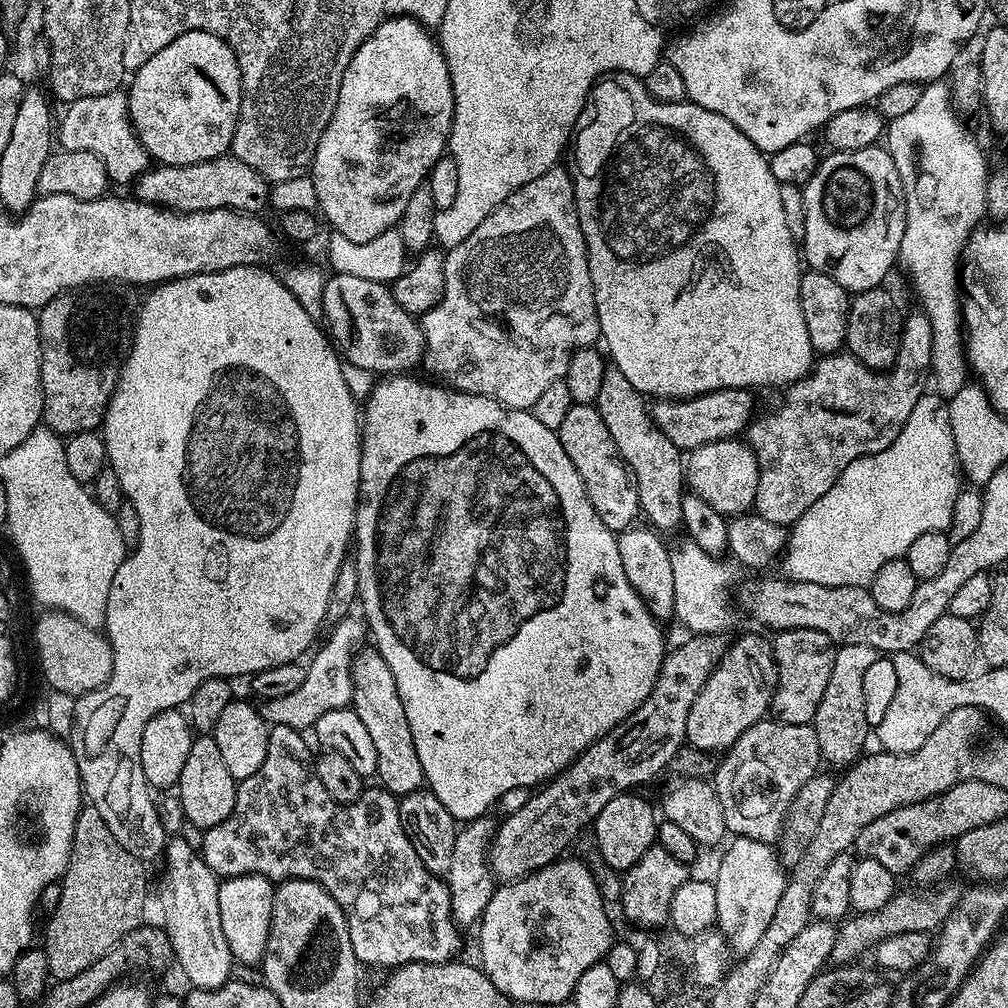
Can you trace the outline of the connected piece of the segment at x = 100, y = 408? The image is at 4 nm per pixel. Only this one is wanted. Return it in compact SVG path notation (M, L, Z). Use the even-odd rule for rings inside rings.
M108 282L103 286L85 286L83 288L73 288L62 292L60 295L39 309L38 319L40 322L40 373L42 374L42 394L44 395L44 415L43 423L52 431L60 433L61 437L67 438L79 432L97 431L104 423L104 412L108 409L108 403L112 397L112 391L116 389L116 378L120 370L124 357L128 355L128 350L134 335L134 321L138 311L138 296L135 296L131 287L123 284Z

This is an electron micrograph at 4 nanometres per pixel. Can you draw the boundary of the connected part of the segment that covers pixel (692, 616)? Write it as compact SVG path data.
M690 539L681 540L681 544L670 551L670 567L674 570L675 619L681 620L692 631L689 633L696 636L718 636L727 633L727 628L732 624L736 572L727 564L727 559L706 554Z

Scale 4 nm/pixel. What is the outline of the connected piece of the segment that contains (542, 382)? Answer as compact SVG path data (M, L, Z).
M552 167L541 176L526 182L521 188L512 191L501 204L497 205L476 230L458 246L447 249L444 257L444 296L437 304L424 313L420 320L420 328L424 331L423 367L433 372L441 385L457 392L469 392L490 398L503 404L506 408L523 408L530 410L539 396L554 382L565 379L567 367L572 355L580 348L595 345L601 339L600 323L594 302L594 290L590 282L588 269L588 251L584 245L582 226L578 222L578 214L572 198L572 178L567 167Z

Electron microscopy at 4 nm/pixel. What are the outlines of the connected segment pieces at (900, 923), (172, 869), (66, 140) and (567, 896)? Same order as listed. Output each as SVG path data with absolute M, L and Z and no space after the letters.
M940 886L927 896L927 891L912 890L916 892L897 891L891 902L885 908L880 908L877 912L861 912L847 919L839 929L835 948L832 951L831 963L836 966L852 966L864 955L871 953L886 938L894 938L902 934L911 932L935 933L944 919L952 912L958 899L958 892L949 886Z
M176 836L167 841L162 853L164 860L164 877L160 880L160 916L164 933L172 947L175 963L180 963L184 976L192 988L217 988L222 986L233 975L234 961L230 954L230 946L226 946L226 934L222 934L222 913L218 911L218 890L220 880L204 864L199 851L188 840Z
M123 91L107 92L71 101L64 117L58 120L58 144L63 151L86 150L106 166L113 185L131 185L150 167L150 157L137 138L128 118L128 97Z
M561 858L540 871L497 887L481 916L479 967L509 1000L520 1004L560 1004L573 999L578 980L612 948L612 924L595 873L578 860Z

